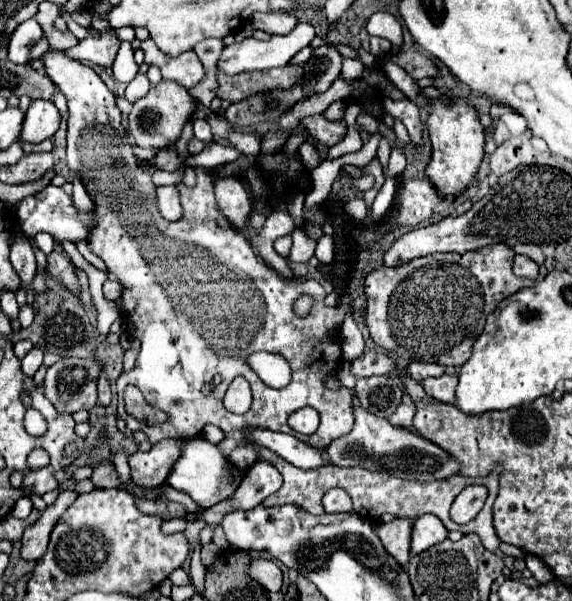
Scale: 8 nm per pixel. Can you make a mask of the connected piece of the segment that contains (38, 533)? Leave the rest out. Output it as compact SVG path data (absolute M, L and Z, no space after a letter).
M61 491L57 501L53 505L47 505L43 515L35 525L29 525L21 537L21 559L25 561L37 561L47 551L51 529L55 527L57 519L67 511L67 507L75 501L73 491Z

